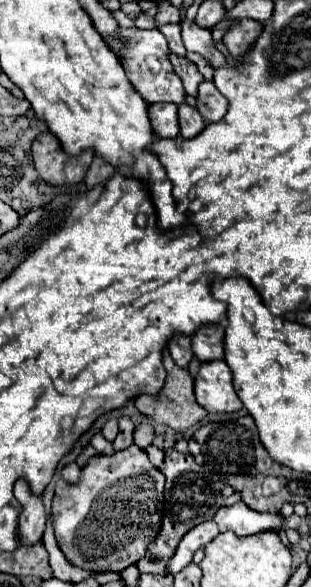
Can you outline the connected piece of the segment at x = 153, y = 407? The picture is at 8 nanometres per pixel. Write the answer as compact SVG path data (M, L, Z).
M167 349L163 351L163 365L167 369L167 379L165 379L165 387L157 393L157 395L137 395L135 397L135 407L153 417L157 423L165 423L169 427L173 427L175 431L185 431L187 427L191 427L193 423L201 421L207 411L195 401L195 395L193 395L193 377L189 375L187 369L183 367L177 367L173 363L173 357L167 353Z

